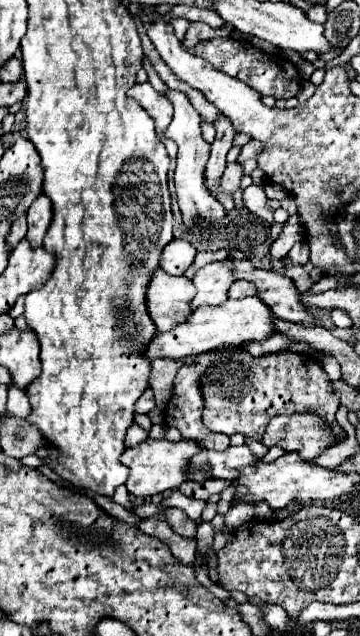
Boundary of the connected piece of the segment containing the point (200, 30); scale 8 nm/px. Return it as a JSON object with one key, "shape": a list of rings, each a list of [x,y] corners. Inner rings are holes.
{"shape":[[[192,22],[190,28],[188,28],[188,32],[186,32],[186,36],[184,36],[184,40],[182,40],[182,48],[190,50],[200,40],[210,40],[210,38],[216,38],[216,36],[220,36],[220,30],[208,26],[204,22]]]}

